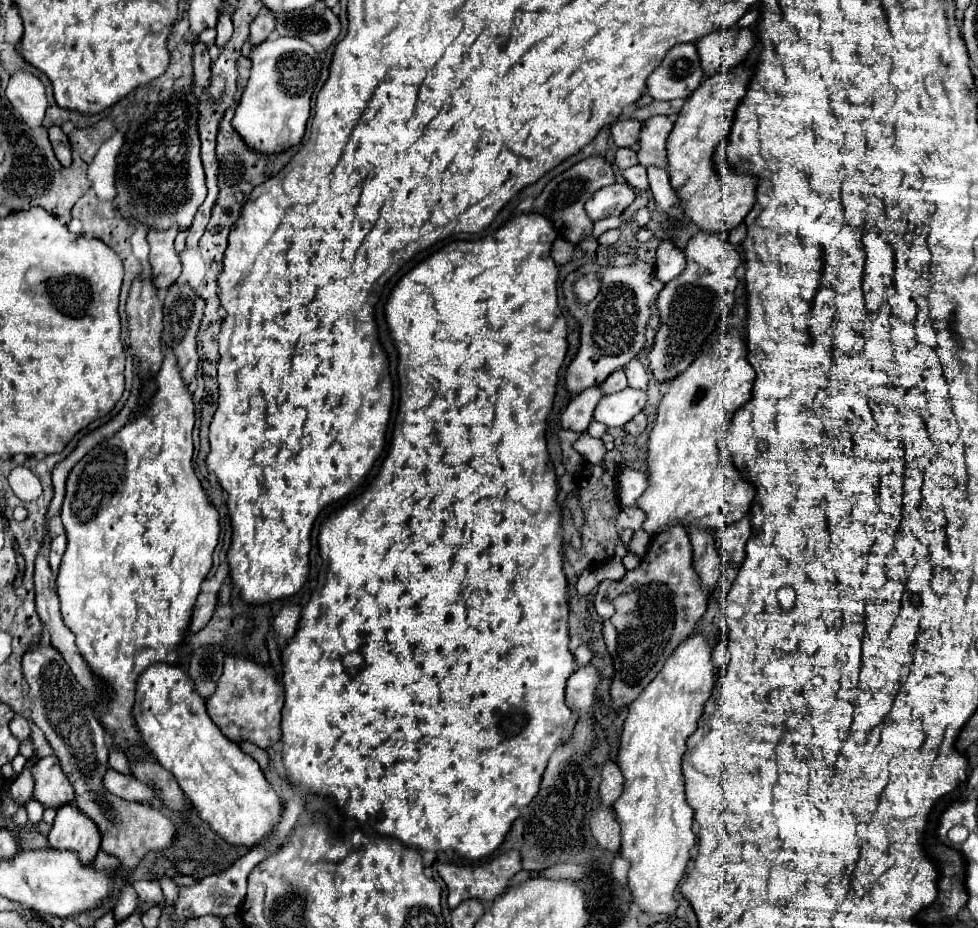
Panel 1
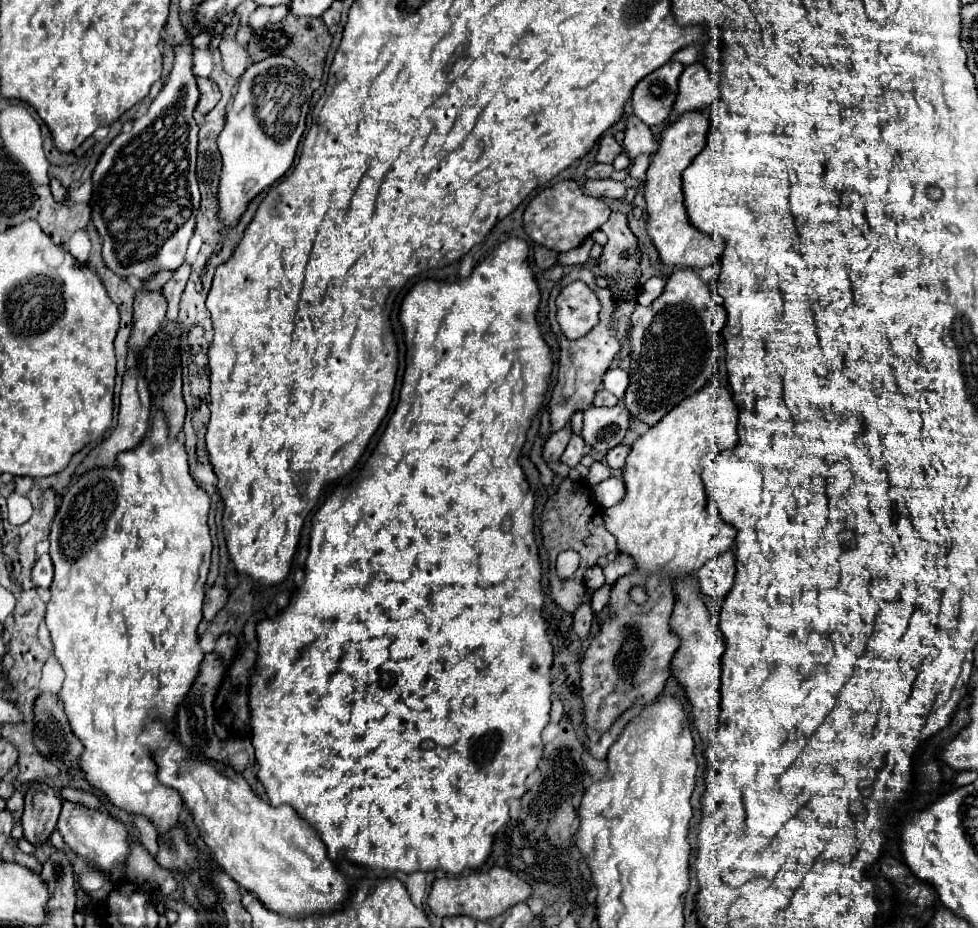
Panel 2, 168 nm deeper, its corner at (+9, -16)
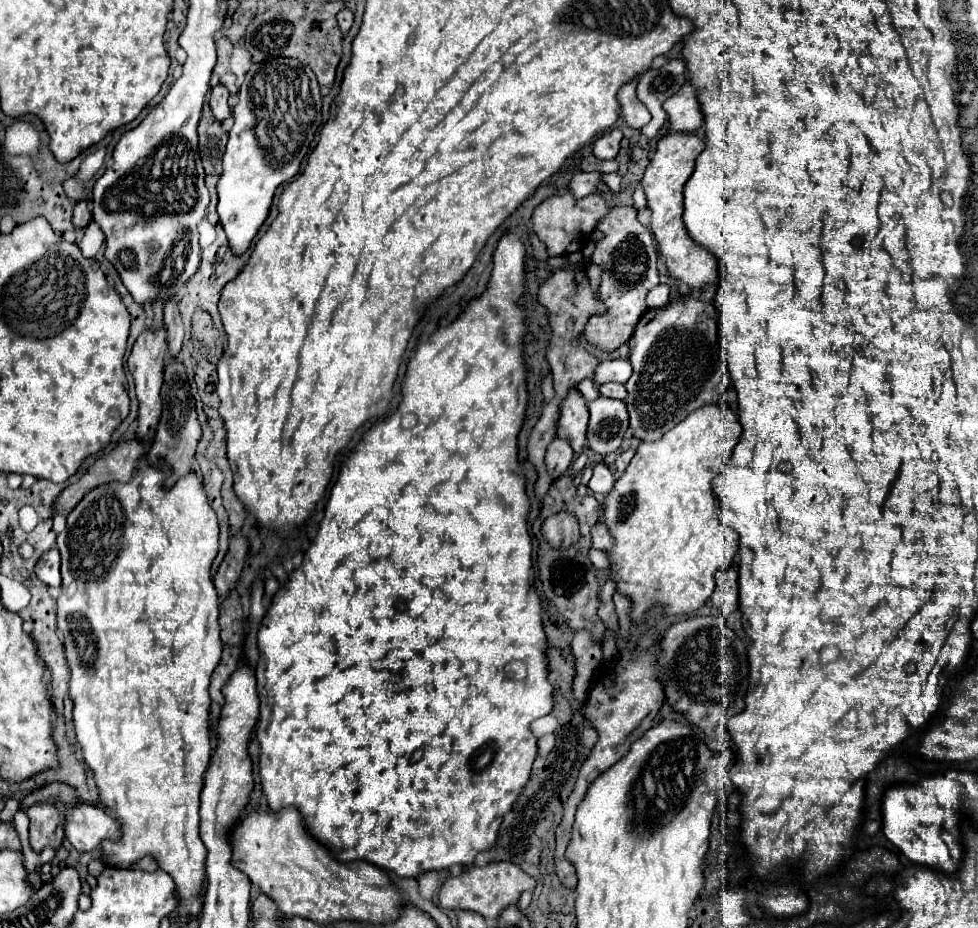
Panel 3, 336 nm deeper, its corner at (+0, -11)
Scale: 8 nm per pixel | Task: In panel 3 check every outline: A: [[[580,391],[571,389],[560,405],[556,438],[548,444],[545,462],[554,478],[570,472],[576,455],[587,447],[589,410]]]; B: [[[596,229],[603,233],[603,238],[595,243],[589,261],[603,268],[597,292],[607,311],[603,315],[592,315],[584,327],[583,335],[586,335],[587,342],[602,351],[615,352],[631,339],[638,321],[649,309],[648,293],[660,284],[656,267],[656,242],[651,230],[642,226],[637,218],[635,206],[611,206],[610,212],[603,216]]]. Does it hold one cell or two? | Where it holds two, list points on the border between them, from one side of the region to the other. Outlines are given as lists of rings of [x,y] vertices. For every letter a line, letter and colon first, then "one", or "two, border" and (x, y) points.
A: two, border (556, 436), (563, 438), (575, 455)
B: one

